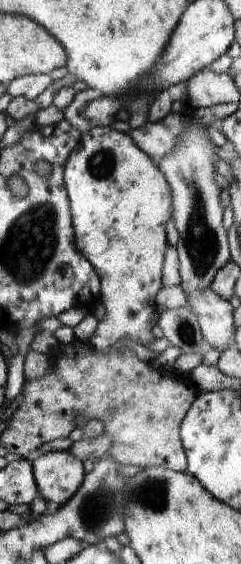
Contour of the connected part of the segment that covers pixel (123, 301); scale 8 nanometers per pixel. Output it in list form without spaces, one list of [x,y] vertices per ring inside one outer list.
[[[94,127],[93,129],[81,132],[78,146],[72,151],[72,154],[70,154],[66,161],[63,177],[65,182],[64,186],[66,187],[69,198],[70,212],[75,232],[75,245],[84,255],[84,258],[92,263],[94,270],[101,278],[100,302],[106,308],[106,317],[98,323],[96,332],[90,340],[90,344],[96,351],[105,351],[123,336],[130,336],[128,339],[132,340],[134,338],[134,340],[138,340],[140,344],[145,346],[148,342],[155,339],[154,336],[152,336],[150,320],[152,320],[152,313],[156,311],[156,294],[158,294],[158,290],[163,287],[161,281],[162,267],[165,259],[165,252],[168,247],[165,226],[172,218],[173,199],[167,180],[165,179],[163,172],[157,167],[157,163],[154,162],[154,160],[152,160],[141,148],[138,148],[138,145],[132,138],[130,138],[130,136],[128,136],[128,133],[121,133],[111,127]]]

